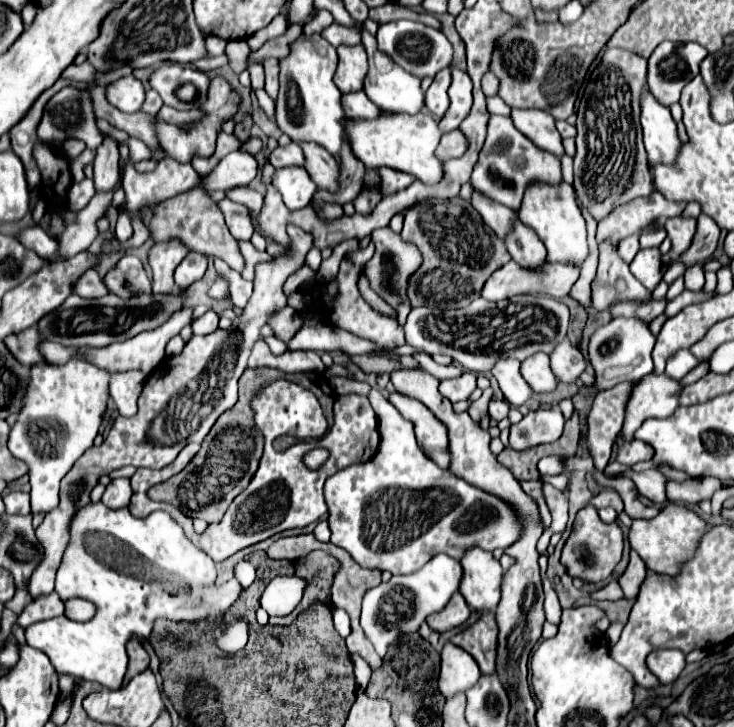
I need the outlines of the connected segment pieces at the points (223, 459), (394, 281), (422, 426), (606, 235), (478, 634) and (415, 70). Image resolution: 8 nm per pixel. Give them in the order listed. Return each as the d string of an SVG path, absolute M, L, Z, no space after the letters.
M247 368L239 379L239 393L236 406L228 410L226 414L220 416L220 420L212 426L210 434L204 438L200 452L190 460L190 464L178 474L172 476L170 480L156 484L148 490L148 496L158 502L168 502L180 508L184 514L194 516L198 512L198 518L204 518L206 522L218 522L230 502L250 484L250 478L254 476L260 456L262 456L262 432L254 426L254 416L250 408L250 400L254 392L270 384L278 378L286 378L292 382L302 384L308 388L316 398L320 398L320 404L324 408L329 427L334 423L333 404L334 390L330 388L328 380L324 378L322 372L298 372L298 374L282 374L280 370L270 370L270 368Z
M378 228L378 230L374 230L372 232L372 242L376 244L376 254L372 256L372 270L366 270L364 276L368 278L370 288L386 304L390 304L396 310L398 320L404 324L406 322L406 316L412 310L412 304L410 304L408 294L406 294L408 280L418 270L418 266L422 264L422 254L420 254L420 250L412 242L404 242L400 238L400 234L394 234L390 228Z
M392 392L388 398L398 412L414 424L416 440L422 452L434 460L440 468L450 468L450 450L448 450L448 430L446 426L418 400L404 396L400 392Z
M654 190L646 198L636 198L634 202L612 210L612 214L598 224L598 244L602 244L604 240L620 242L622 238L640 232L652 222L682 214L684 208L686 202L666 200L658 190Z
M486 612L478 622L468 626L450 638L452 644L464 648L480 666L482 674L494 674L494 658L496 658L496 636L498 628L494 622L494 612Z
M396 20L396 22L388 22L382 24L378 28L376 34L378 40L378 50L388 54L400 68L404 68L406 72L418 76L418 78L434 78L440 70L448 68L452 62L452 46L448 42L448 38L434 28L428 28L424 24L412 22L412 20Z

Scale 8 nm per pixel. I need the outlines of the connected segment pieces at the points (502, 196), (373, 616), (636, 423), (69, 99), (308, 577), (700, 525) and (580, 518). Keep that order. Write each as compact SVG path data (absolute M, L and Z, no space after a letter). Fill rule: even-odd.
M490 116L486 142L480 150L480 158L478 158L474 172L472 172L472 186L478 192L486 194L488 198L492 198L492 200L496 200L496 202L500 202L512 210L518 210L522 196L524 196L524 188L532 180L540 180L546 184L562 182L560 160L554 154L538 148L524 134L520 134L514 128L514 124L510 122L510 118Z
M434 554L420 570L406 576L392 576L388 582L372 588L362 602L360 624L374 644L378 656L386 654L386 648L398 638L400 632L418 632L426 616L442 610L450 596L458 590L462 578L462 568L458 560L446 554ZM390 600L390 602L388 602Z
M648 374L646 378L640 378L630 390L624 424L620 436L616 438L616 446L630 444L634 440L634 432L646 418L666 418L674 414L674 410L678 408L680 388L682 386L678 384L678 380L666 378L664 374Z
M66 88L60 90L58 94L54 94L46 106L44 106L44 114L42 120L36 128L38 138L42 138L44 142L50 140L66 140L66 138L80 138L86 142L86 146L90 150L96 150L102 142L102 132L96 128L96 120L94 120L94 112L92 112L92 102L88 98L86 92L74 90L74 88Z
M322 550L310 552L306 558L294 562L296 574L308 582L306 594L300 606L288 614L286 618L270 618L270 624L290 624L302 610L306 610L314 602L328 604L330 602L330 586L334 574L340 570L340 562Z
M670 502L658 512L656 518L632 520L632 526L628 532L628 542L630 542L632 550L636 550L638 556L644 560L646 568L650 568L658 574L674 576L674 574L678 574L680 564L686 562L686 558L694 556L698 538L702 538L702 534L706 530L708 530L706 522L696 512L692 512L686 506Z
M588 506L576 514L572 534L566 540L562 550L562 564L566 566L570 576L582 578L584 582L600 582L608 578L614 566L620 562L622 546L624 546L624 540L618 524L604 524L598 516L598 510L594 506Z

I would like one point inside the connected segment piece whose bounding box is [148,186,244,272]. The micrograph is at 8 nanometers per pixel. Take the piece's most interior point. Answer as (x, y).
(193, 217)

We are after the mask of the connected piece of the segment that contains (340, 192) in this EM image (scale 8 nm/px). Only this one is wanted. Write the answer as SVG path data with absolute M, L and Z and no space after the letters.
M348 142L342 144L342 150L336 154L338 158L338 190L336 192L328 192L328 190L318 190L314 194L314 200L322 200L322 202L332 202L332 204L346 204L352 202L358 192L360 192L360 182L362 176L366 172L366 168L362 166L362 162L356 162Z

